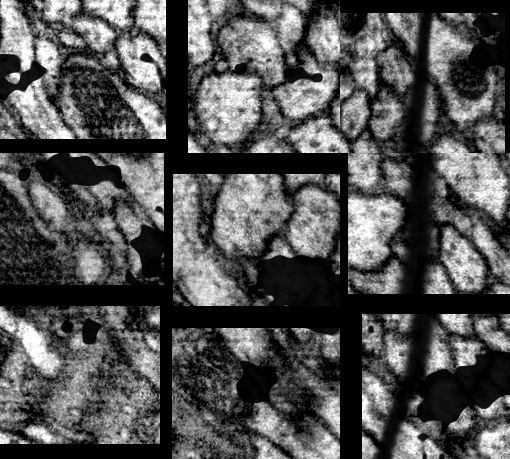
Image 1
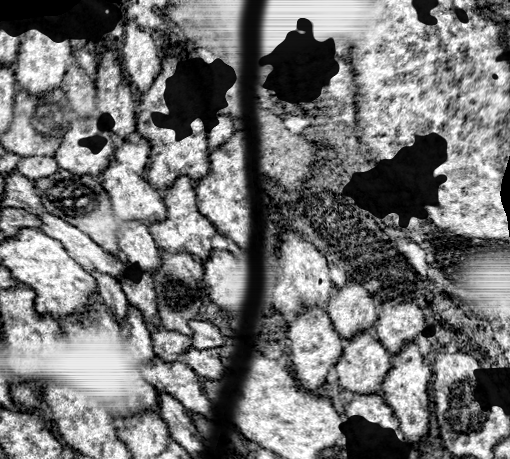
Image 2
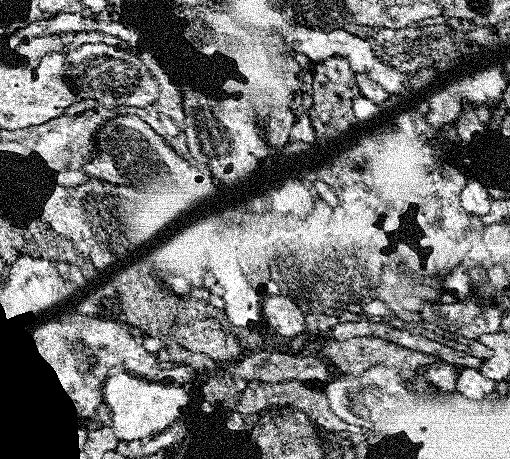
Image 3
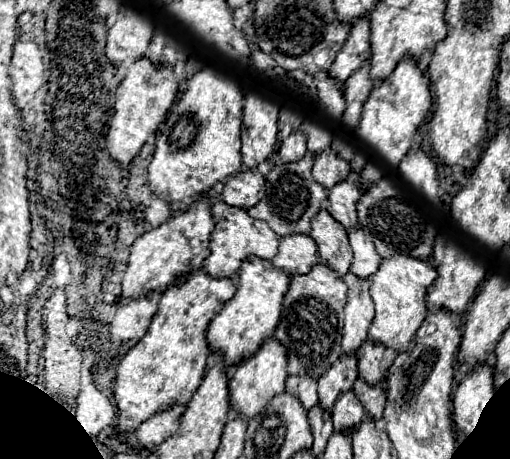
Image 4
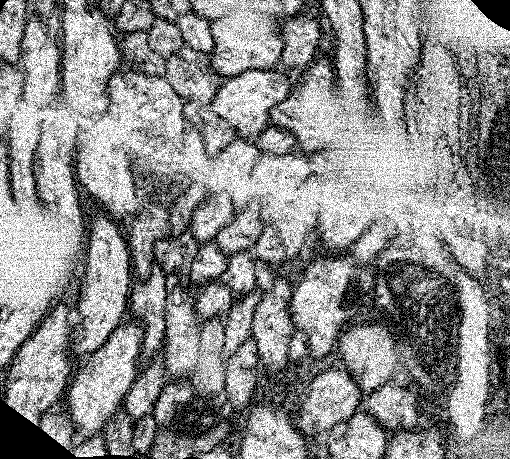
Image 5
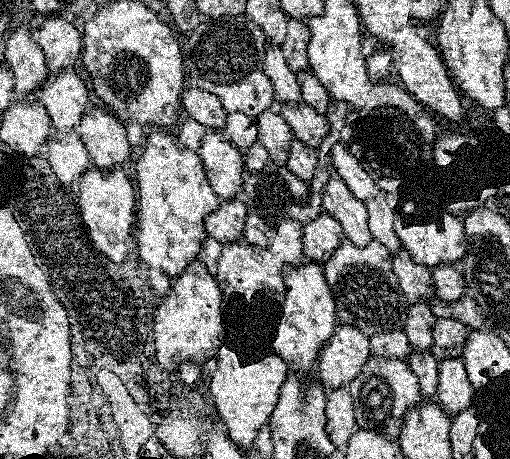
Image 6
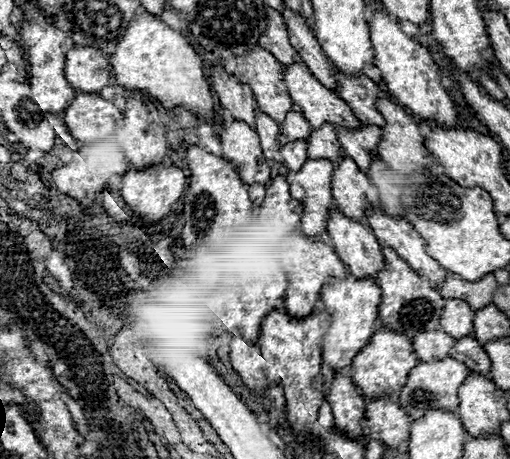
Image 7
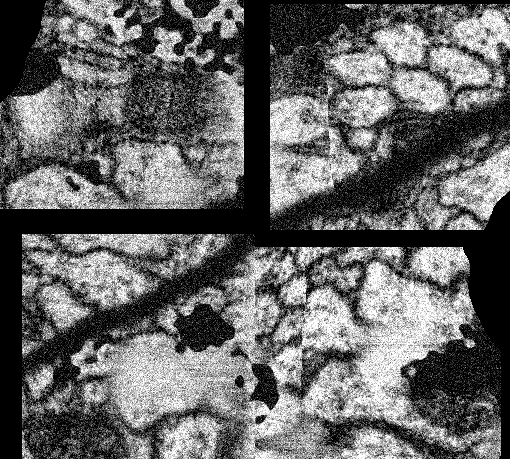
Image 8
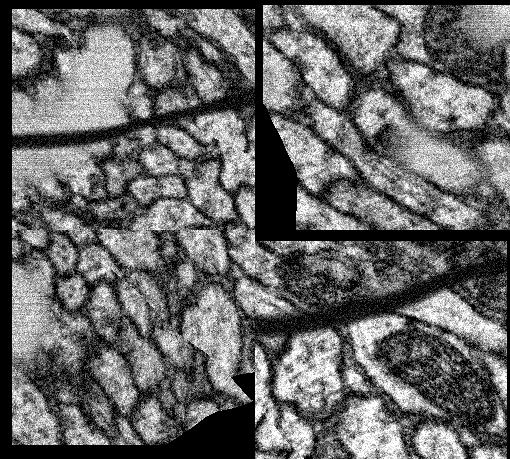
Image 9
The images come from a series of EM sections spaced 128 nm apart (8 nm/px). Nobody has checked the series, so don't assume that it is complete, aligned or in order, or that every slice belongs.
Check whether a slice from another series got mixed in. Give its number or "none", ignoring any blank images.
3

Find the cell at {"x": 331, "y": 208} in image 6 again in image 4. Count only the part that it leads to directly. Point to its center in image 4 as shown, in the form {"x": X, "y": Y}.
{"x": 331, "y": 240}

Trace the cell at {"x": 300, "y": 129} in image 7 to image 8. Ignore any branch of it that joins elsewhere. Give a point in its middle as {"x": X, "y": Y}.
{"x": 273, "y": 269}

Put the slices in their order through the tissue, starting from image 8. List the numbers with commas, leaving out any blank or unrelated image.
8, 6, 4, 2, 7, 5, 9, 1

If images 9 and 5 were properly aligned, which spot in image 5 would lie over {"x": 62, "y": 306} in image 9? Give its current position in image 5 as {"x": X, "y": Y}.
{"x": 189, "y": 283}

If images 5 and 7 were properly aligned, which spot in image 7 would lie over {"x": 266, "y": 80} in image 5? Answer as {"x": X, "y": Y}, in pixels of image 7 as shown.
{"x": 344, "y": 331}

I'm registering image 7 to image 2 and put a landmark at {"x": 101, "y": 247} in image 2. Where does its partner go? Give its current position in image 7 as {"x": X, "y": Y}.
{"x": 410, "y": 266}

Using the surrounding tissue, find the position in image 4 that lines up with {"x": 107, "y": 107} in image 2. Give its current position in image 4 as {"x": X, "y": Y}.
{"x": 222, "y": 387}

